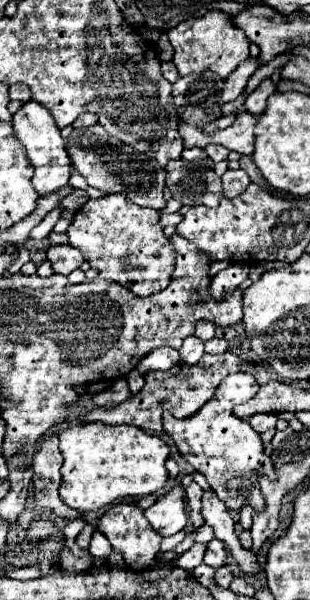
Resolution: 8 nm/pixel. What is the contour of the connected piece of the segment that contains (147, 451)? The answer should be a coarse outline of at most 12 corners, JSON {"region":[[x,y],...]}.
{"region":[[71,425],[59,495],[77,511],[157,493],[165,441],[133,425]]}

